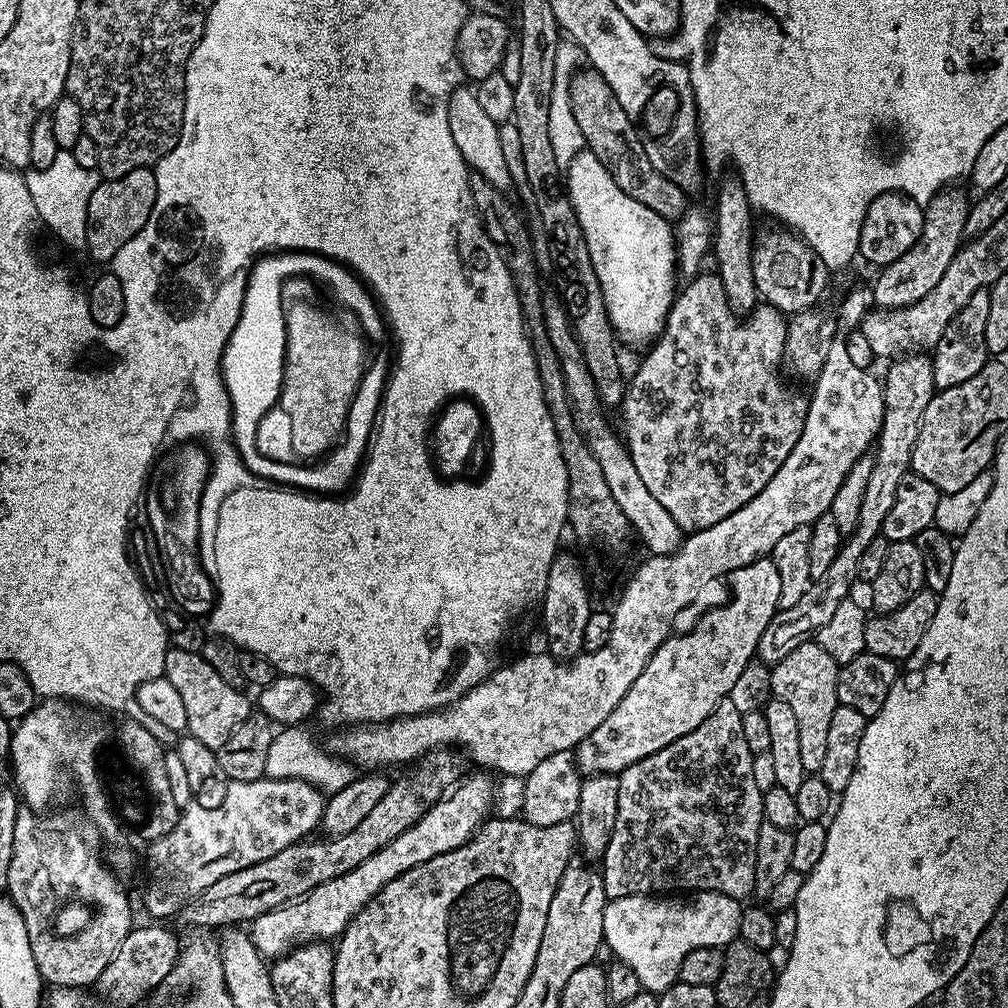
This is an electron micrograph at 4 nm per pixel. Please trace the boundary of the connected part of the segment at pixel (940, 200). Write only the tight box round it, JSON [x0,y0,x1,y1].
[871,186,970,309]

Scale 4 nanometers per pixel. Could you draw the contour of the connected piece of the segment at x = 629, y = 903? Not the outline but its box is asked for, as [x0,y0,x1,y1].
[604,892,741,994]

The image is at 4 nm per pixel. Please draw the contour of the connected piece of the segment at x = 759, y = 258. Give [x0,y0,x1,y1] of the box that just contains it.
[752,230,828,314]

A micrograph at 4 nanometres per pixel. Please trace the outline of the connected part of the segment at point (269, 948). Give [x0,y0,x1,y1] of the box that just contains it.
[250,770,494,958]

